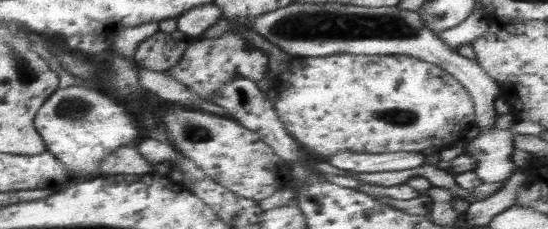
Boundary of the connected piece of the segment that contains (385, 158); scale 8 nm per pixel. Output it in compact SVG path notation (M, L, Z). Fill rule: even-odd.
M338 151L328 162L337 169L371 173L380 171L403 171L424 165L427 154L421 151L396 151L395 153L355 153Z

